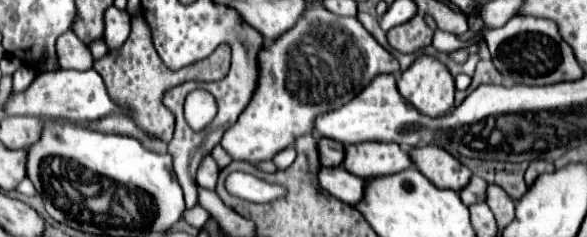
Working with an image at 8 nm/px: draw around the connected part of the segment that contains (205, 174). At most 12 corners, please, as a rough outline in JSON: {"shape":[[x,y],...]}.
{"shape":[[206,155],[198,167],[196,181],[200,187],[214,189],[218,165]]}

